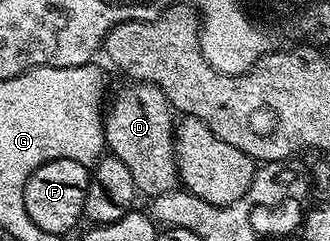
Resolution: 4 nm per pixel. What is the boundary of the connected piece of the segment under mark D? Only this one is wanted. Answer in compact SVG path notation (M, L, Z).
M127 82L124 88L116 90L112 100L110 97L103 117L103 138L110 155L129 166L136 189L147 198L174 192L180 183L173 147L176 121L171 116L172 106L160 88L146 82Z

